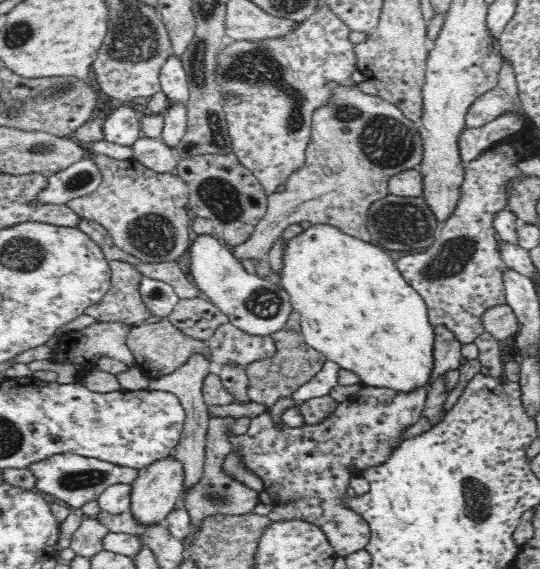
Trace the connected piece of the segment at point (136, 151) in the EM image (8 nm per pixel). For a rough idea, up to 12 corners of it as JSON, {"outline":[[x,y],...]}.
{"outline":[[141,136],[133,158],[156,172],[175,172],[179,158],[160,138]]}

